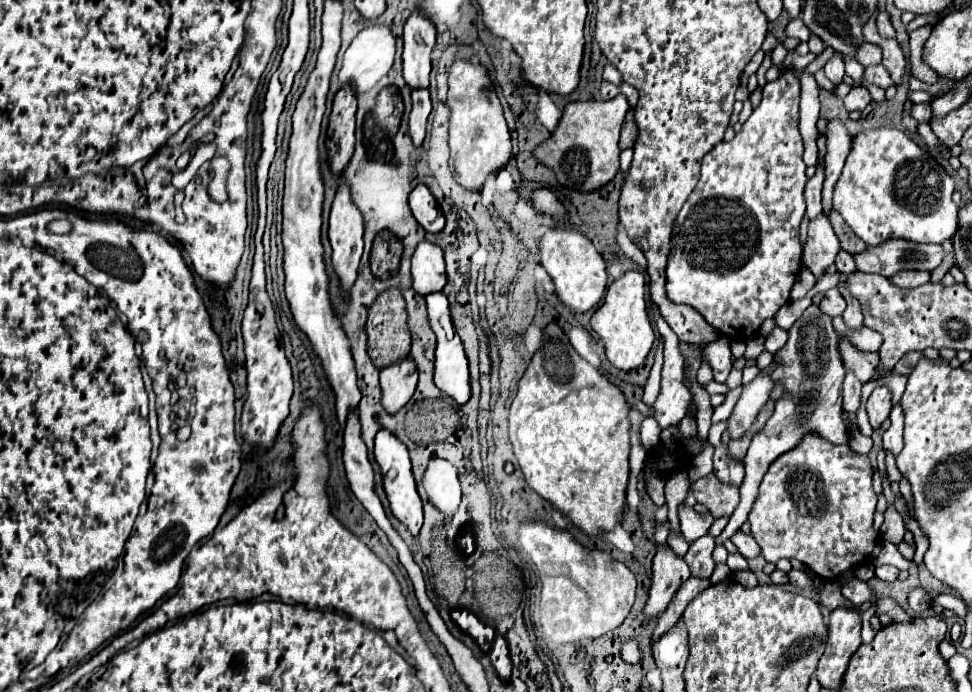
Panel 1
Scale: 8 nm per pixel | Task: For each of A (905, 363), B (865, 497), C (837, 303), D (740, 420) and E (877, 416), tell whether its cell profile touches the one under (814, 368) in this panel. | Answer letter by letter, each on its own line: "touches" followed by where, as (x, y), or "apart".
A: apart
B: touches (786, 453)
C: touches (824, 312)
D: touches (772, 378)
E: apart

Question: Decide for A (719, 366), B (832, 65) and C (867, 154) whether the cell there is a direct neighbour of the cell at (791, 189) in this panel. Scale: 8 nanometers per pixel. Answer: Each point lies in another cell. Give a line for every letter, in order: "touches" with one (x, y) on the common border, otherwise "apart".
A: touches (726, 336)
B: apart
C: apart

